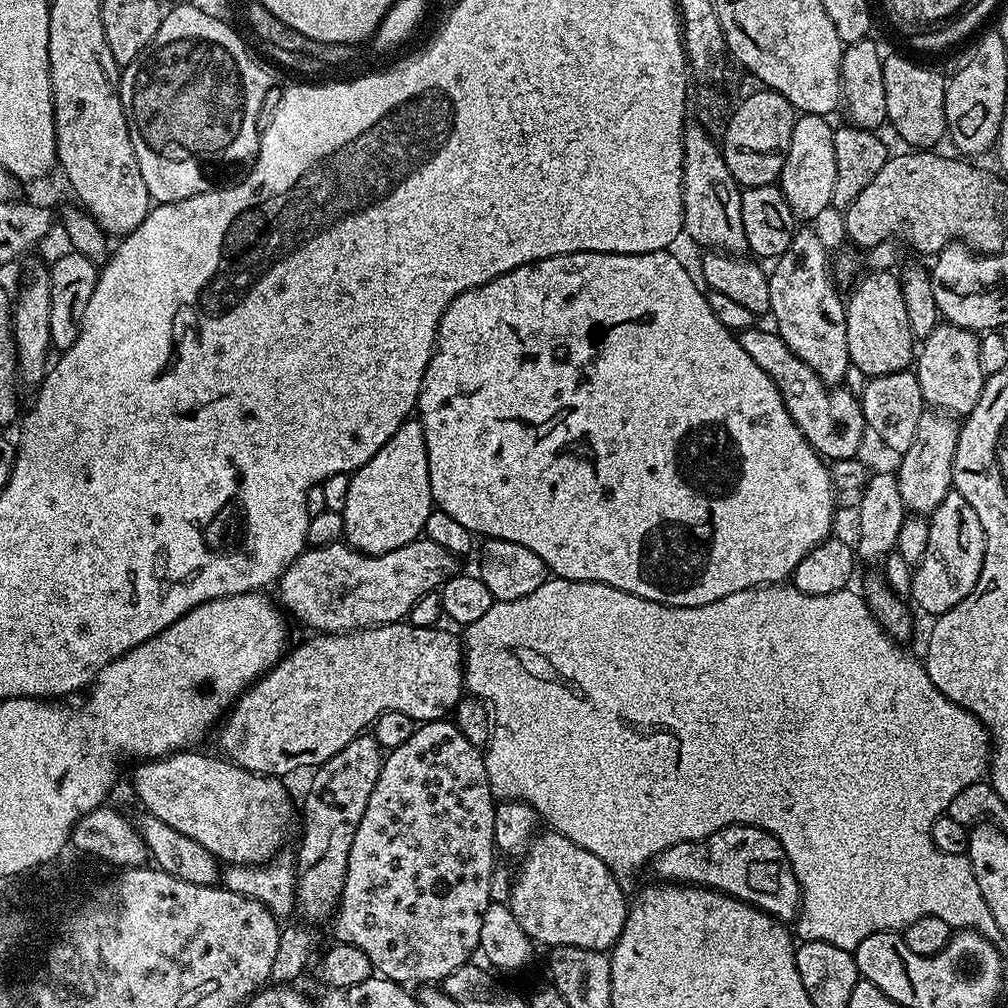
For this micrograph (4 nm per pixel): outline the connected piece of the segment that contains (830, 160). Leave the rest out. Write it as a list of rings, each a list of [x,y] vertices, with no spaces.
[[[797,115],[794,134],[790,134],[790,146],[782,156],[784,165],[780,168],[778,183],[786,202],[790,202],[790,210],[800,222],[812,222],[808,220],[832,208],[838,166],[834,159],[834,128],[828,123],[822,116]]]

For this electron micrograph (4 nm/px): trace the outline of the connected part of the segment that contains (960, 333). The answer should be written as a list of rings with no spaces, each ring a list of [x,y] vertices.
[[[947,322],[937,324],[935,330],[919,345],[914,356],[914,371],[918,378],[918,386],[922,386],[925,405],[956,418],[963,418],[972,413],[974,406],[978,406],[978,398],[982,394],[986,379],[982,365],[978,362],[979,345],[980,336],[977,333],[968,332]]]

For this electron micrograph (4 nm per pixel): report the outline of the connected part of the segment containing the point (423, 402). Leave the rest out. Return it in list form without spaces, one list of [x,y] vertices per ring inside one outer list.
[[[675,251],[647,252],[646,254],[614,254],[613,252],[575,252],[551,256],[533,264],[523,264],[490,282],[477,288],[466,290],[446,306],[446,314],[442,314],[442,322],[438,326],[436,335],[436,349],[432,352],[430,362],[426,366],[426,374],[422,378],[420,397],[416,400],[418,419],[424,428],[426,438],[426,458],[430,470],[430,490],[432,503],[439,511],[450,514],[457,522],[462,522],[466,530],[470,530],[477,537],[490,540],[505,540],[518,542],[518,546],[526,546],[526,550],[534,550],[538,558],[548,567],[553,577],[561,580],[589,580],[595,584],[614,586],[618,590],[626,590],[638,598],[646,598],[650,602],[658,602],[675,608],[697,608],[706,606],[710,602],[718,602],[718,598],[726,598],[726,594],[734,594],[738,590],[758,588],[766,584],[779,584],[787,581],[792,572],[823,540],[829,539],[832,532],[832,515],[838,512],[836,492],[833,488],[833,476],[829,472],[829,465],[825,463],[819,452],[810,446],[810,442],[798,430],[798,426],[790,418],[786,406],[782,402],[782,394],[778,386],[742,350],[739,339],[731,328],[722,326],[718,318],[714,318],[714,310],[710,310],[710,302],[702,291],[697,277],[684,269],[684,264],[675,256]]]

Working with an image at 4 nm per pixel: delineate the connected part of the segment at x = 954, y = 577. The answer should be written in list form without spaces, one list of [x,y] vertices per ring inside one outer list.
[[[954,490],[942,498],[940,505],[930,513],[929,520],[932,521],[928,524],[928,541],[920,556],[920,565],[915,565],[912,574],[910,600],[917,609],[920,607],[929,612],[929,617],[935,618],[958,606],[958,602],[976,588],[984,561],[984,531],[982,522],[978,522],[978,514],[974,514],[966,498]]]

